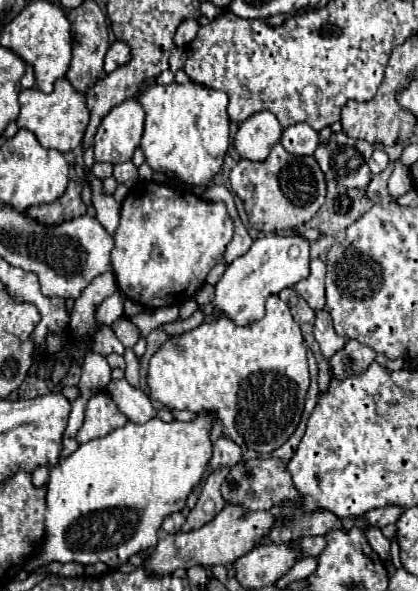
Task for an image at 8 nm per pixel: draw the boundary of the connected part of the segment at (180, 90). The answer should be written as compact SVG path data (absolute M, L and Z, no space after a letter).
M193 81L185 85L149 83L139 95L139 103L147 115L141 139L141 149L147 165L153 171L175 175L183 183L209 187L213 183L213 177L223 169L225 153L229 149L227 95Z

